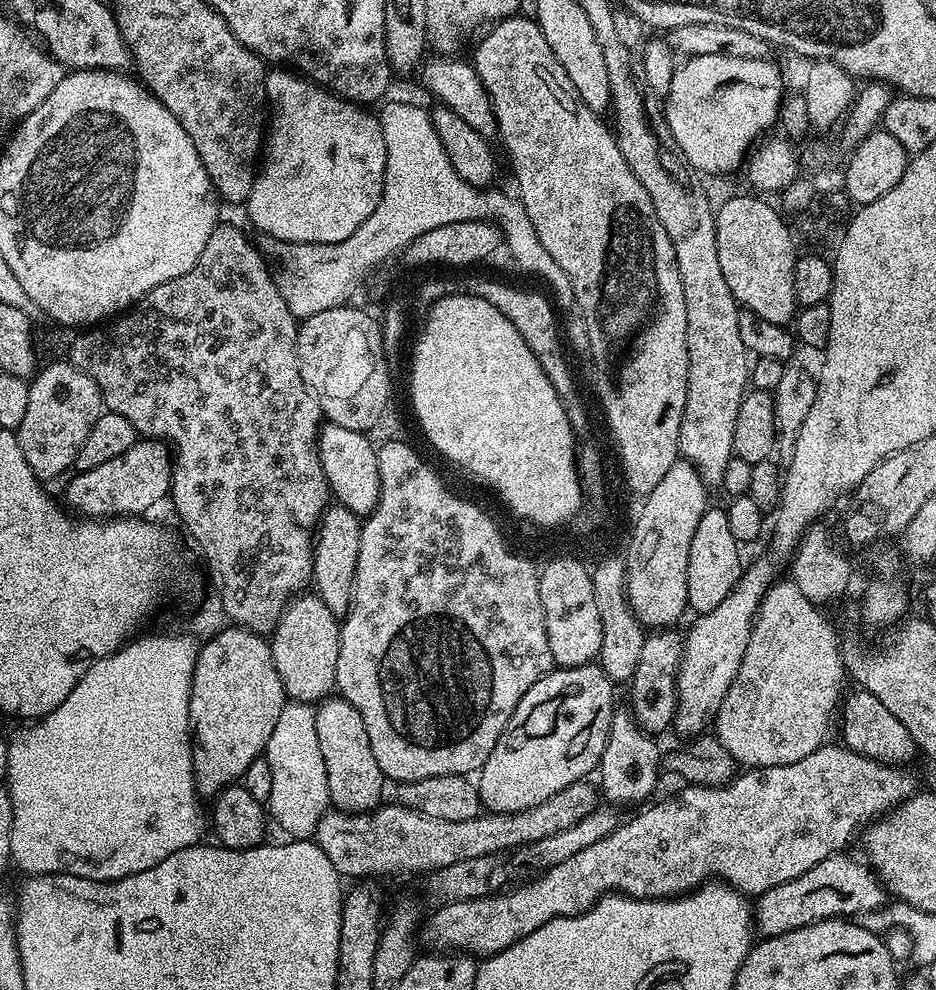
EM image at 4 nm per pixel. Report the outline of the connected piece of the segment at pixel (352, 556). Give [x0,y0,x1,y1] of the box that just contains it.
[312,502,361,618]

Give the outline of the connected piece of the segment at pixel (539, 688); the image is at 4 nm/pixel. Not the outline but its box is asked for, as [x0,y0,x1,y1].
[478,663,614,814]

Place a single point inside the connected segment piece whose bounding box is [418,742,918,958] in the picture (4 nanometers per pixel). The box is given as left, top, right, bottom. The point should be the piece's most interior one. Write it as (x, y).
(766, 826)

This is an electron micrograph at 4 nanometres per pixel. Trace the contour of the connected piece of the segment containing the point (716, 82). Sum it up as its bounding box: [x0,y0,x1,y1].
[662,54,785,173]

